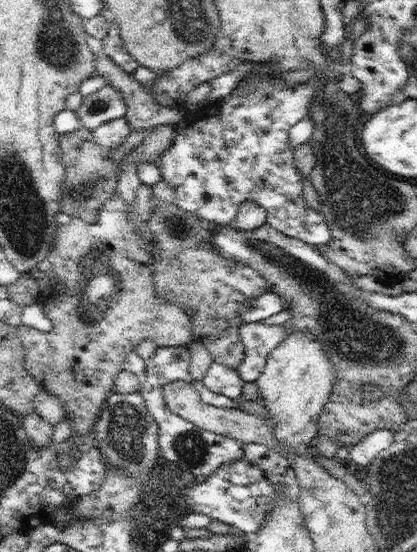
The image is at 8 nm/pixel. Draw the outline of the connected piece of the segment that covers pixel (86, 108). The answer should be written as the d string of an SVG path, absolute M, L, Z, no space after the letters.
M105 86L89 96L83 96L75 113L82 127L93 131L106 121L123 117L127 113L127 104L117 88Z

